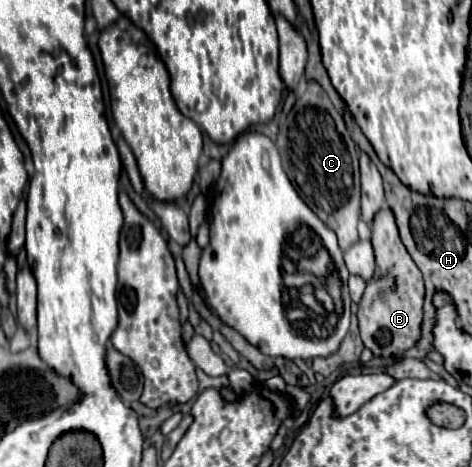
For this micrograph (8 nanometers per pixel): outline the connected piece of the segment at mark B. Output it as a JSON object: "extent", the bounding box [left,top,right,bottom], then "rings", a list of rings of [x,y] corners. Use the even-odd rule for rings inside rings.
{"extent":[359,209,425,357],"rings":[[[381,209],[373,219],[373,249],[377,259],[375,277],[367,283],[363,299],[359,303],[359,331],[361,341],[375,357],[391,357],[405,353],[407,349],[415,347],[421,339],[421,323],[423,323],[423,301],[425,301],[425,287],[423,277],[413,259],[409,257],[407,249],[403,247],[397,225],[393,221],[393,213],[389,209]],[[379,291],[387,293],[387,301],[379,299]]]}

